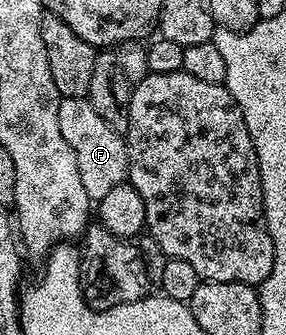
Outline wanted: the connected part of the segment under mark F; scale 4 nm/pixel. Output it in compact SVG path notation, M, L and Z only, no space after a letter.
M89 98L61 100L60 133L64 133L64 141L68 141L68 145L72 145L72 153L76 153L80 182L92 201L103 199L112 189L116 189L116 185L127 182L130 162L123 132L112 129L112 125L108 125L108 121L92 109Z

